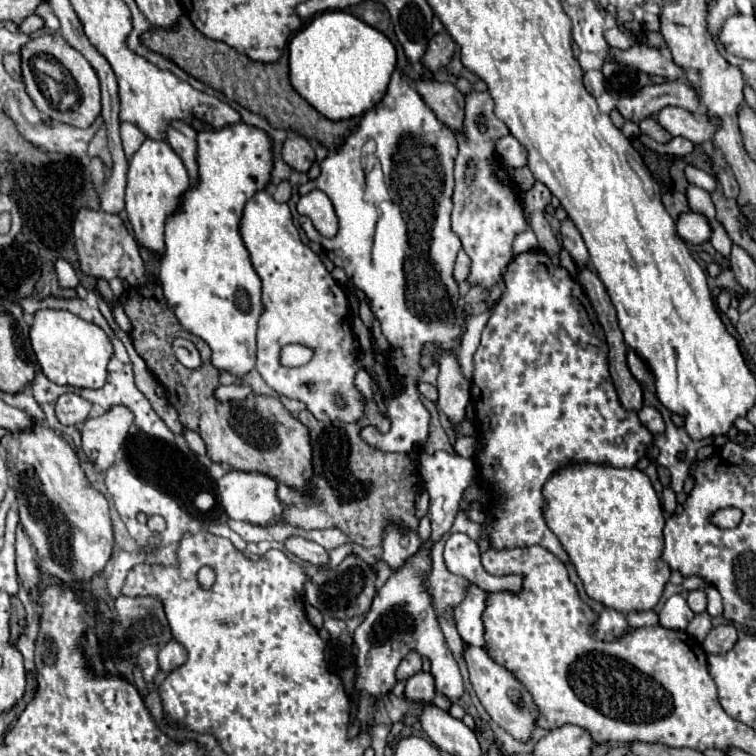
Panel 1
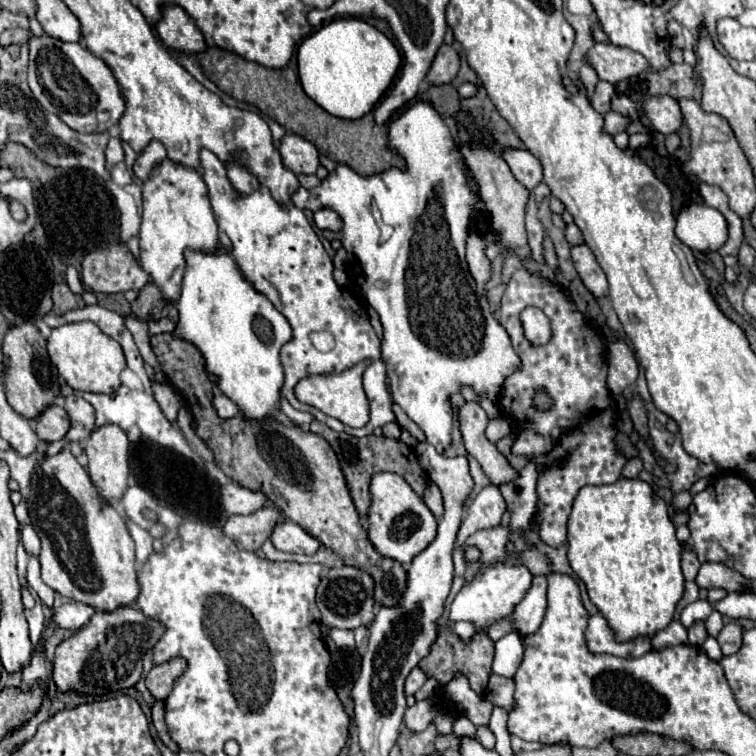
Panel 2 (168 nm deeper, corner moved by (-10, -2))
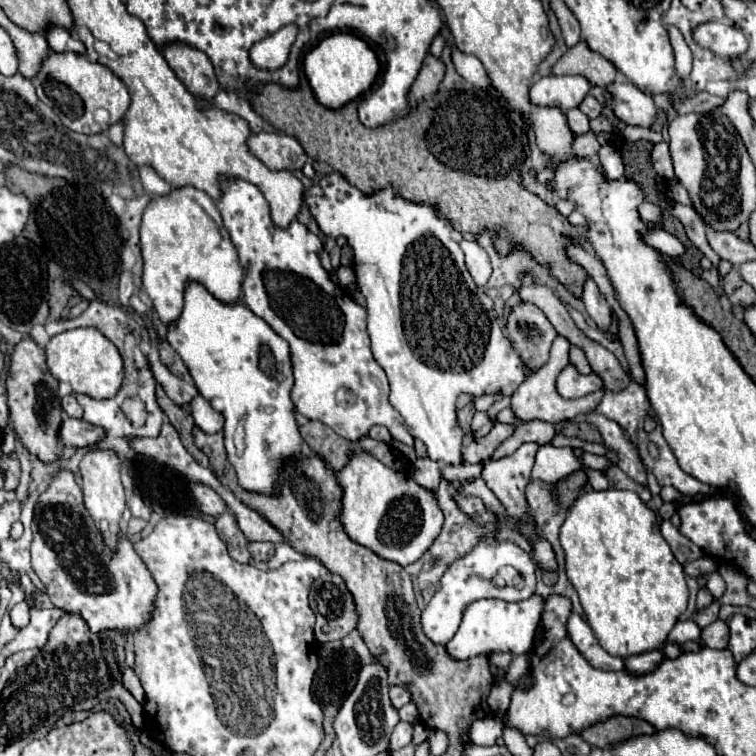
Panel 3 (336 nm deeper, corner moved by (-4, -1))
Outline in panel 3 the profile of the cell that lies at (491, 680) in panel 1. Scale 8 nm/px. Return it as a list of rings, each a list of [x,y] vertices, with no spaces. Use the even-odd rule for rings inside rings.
[[[518,655],[518,657],[514,657],[512,663],[510,663],[510,669],[508,669],[508,673],[506,673],[506,679],[508,679],[512,685],[516,685],[518,679],[520,679],[528,669],[530,669],[530,657],[528,657],[528,655]]]

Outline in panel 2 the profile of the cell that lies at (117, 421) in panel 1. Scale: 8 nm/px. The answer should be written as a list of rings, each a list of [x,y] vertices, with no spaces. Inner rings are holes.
[[[116,424],[98,426],[90,434],[90,438],[86,440],[84,452],[88,456],[88,472],[90,472],[92,482],[96,484],[98,492],[104,496],[106,502],[118,500],[124,494],[124,488],[128,486],[128,472],[130,472],[130,466],[128,466],[128,448],[130,448],[128,436]]]

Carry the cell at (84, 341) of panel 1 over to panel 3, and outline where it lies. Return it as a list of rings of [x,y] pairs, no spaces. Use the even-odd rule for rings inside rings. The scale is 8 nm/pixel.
[[[80,327],[64,331],[50,339],[46,345],[46,363],[50,373],[64,383],[70,383],[74,393],[88,395],[92,399],[110,399],[118,393],[124,379],[124,365],[116,345],[106,339],[98,329]]]

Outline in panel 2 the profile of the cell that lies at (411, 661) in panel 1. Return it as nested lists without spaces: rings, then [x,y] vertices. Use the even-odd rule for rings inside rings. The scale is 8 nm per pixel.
[[[416,666],[406,678],[406,686],[404,686],[406,694],[414,694],[424,682],[426,682],[426,674],[424,674],[424,670],[420,666]]]

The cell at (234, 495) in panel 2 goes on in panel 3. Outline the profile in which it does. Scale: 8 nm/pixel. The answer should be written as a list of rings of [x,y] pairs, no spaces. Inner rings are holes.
[[[192,483],[190,491],[192,491],[192,497],[194,497],[200,513],[216,517],[216,515],[228,511],[226,505],[222,503],[222,497],[214,489],[210,489],[206,485],[200,485],[200,483]]]

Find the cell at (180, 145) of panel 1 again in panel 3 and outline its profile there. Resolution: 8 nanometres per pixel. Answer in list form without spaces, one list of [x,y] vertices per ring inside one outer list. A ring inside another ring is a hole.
[[[240,179],[222,181],[222,199],[216,205],[244,267],[242,301],[290,345],[296,379],[292,401],[296,411],[308,419],[326,423],[350,441],[366,437],[372,425],[384,425],[394,439],[412,447],[412,435],[398,411],[390,407],[386,373],[372,357],[366,333],[366,309],[330,281],[328,271],[318,259],[322,249],[320,239],[298,221],[288,229],[276,227],[260,189]]]

